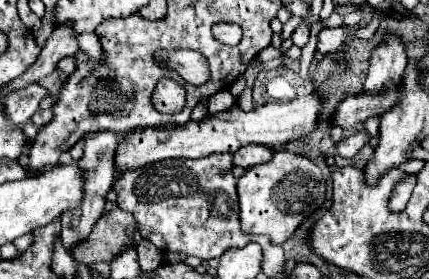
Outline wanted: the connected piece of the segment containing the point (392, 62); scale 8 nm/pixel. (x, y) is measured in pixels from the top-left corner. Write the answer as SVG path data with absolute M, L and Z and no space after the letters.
M384 34L382 42L370 54L370 68L364 82L364 92L380 94L400 84L408 56L400 36Z

